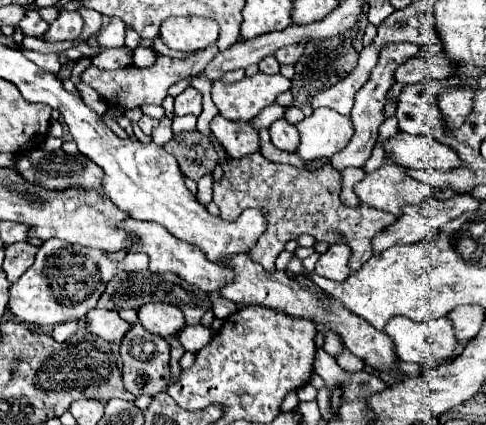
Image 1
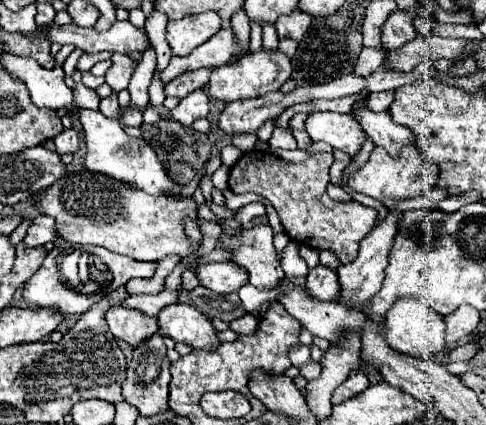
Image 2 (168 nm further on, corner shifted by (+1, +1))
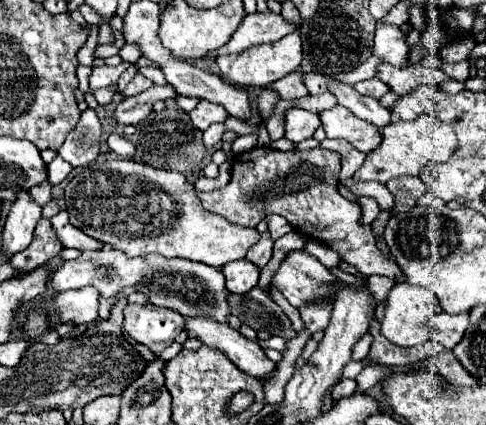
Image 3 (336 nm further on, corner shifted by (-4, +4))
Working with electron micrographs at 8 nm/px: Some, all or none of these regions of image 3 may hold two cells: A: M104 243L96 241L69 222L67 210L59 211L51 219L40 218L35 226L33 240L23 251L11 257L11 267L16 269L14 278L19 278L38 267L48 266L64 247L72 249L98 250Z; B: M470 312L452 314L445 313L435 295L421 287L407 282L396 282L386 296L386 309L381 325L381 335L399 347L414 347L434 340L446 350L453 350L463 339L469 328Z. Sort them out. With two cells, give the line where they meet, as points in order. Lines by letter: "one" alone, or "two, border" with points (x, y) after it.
A: two, border (50, 219), (51, 231), (63, 247)
B: two, border (442, 310), (431, 320), (433, 338)

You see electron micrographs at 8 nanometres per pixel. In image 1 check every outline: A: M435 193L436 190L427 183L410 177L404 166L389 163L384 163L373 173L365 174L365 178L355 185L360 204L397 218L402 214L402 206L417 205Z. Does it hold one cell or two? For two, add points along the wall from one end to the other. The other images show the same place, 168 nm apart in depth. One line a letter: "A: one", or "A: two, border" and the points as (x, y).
A: one

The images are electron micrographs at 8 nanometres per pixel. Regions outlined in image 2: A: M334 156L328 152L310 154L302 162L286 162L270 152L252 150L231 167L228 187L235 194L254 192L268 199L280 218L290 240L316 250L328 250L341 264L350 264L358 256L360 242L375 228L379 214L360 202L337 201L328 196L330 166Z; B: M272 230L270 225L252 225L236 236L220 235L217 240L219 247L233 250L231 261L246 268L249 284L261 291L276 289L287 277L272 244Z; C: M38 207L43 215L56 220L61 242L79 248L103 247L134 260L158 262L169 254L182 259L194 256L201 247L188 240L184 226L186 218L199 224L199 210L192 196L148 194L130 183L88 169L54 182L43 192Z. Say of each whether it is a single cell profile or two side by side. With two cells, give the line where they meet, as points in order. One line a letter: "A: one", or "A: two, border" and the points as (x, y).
A: one
B: one
C: one

